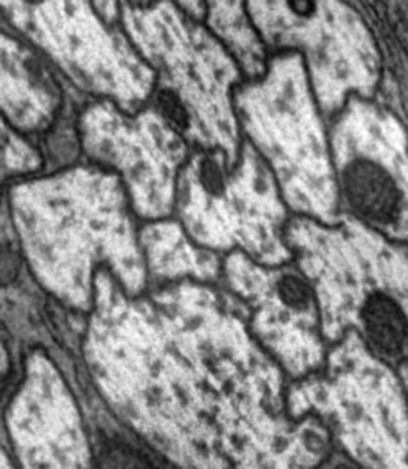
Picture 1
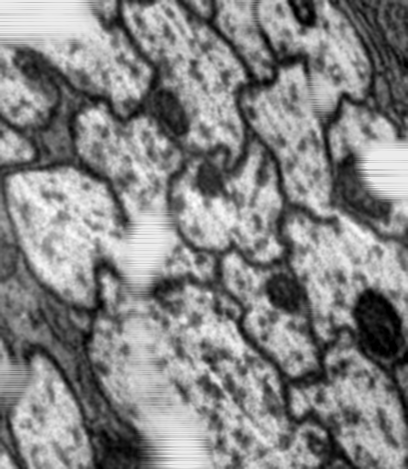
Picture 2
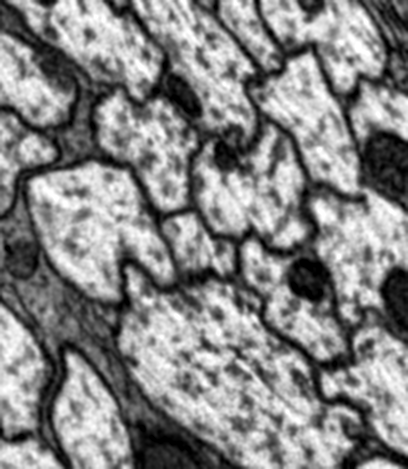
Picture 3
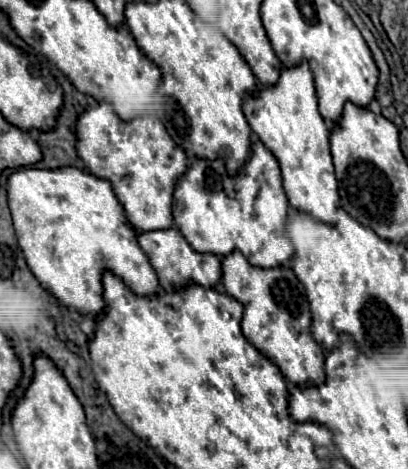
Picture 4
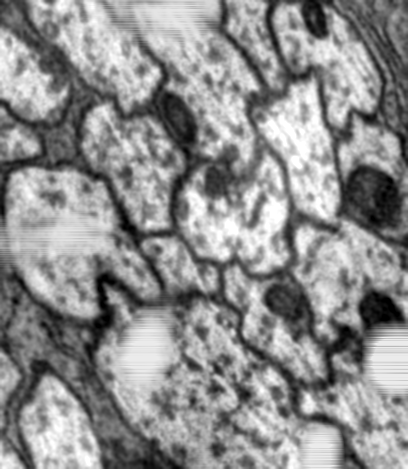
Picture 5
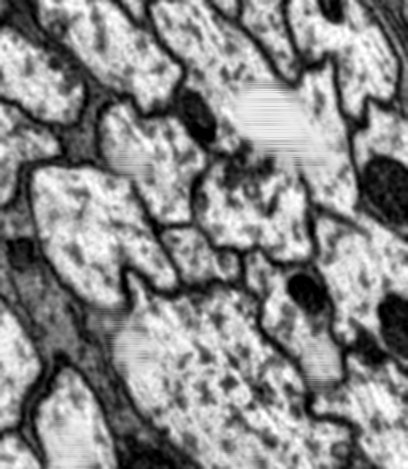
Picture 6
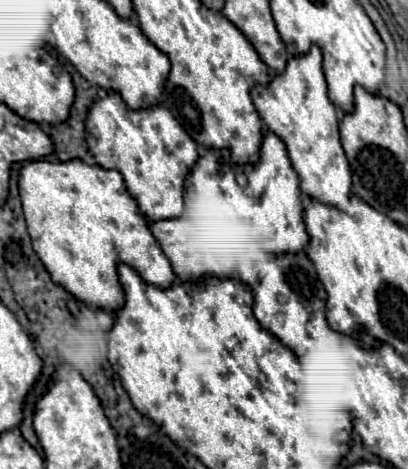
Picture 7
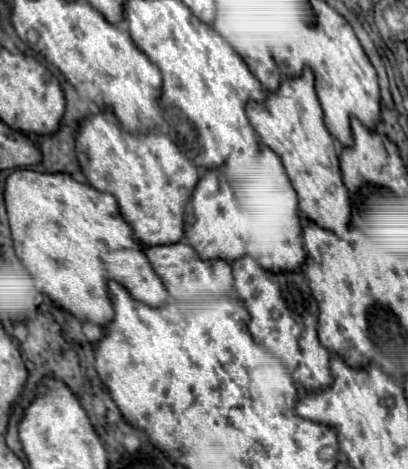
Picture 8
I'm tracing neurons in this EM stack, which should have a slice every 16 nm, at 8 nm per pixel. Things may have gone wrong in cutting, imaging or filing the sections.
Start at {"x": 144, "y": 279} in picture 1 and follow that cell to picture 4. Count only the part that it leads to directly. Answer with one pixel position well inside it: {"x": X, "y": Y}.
{"x": 71, "y": 226}

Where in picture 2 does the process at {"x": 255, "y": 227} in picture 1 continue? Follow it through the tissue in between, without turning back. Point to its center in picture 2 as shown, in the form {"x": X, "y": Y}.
{"x": 216, "y": 210}

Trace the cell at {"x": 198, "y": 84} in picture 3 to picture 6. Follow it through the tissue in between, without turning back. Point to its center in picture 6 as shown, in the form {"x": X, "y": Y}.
{"x": 228, "y": 75}

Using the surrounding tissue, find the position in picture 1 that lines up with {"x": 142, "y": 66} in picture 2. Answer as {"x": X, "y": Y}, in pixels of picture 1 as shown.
{"x": 145, "y": 70}

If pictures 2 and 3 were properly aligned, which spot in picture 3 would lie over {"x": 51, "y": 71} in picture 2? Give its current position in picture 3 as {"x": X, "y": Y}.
{"x": 68, "y": 65}

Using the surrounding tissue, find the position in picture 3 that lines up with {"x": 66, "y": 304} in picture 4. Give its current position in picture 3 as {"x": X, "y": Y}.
{"x": 89, "y": 299}

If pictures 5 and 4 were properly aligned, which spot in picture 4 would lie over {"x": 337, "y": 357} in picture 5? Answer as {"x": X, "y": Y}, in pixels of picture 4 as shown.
{"x": 334, "y": 361}

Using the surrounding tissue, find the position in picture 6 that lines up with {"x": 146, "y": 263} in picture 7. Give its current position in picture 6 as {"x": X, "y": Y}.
{"x": 154, "y": 270}

